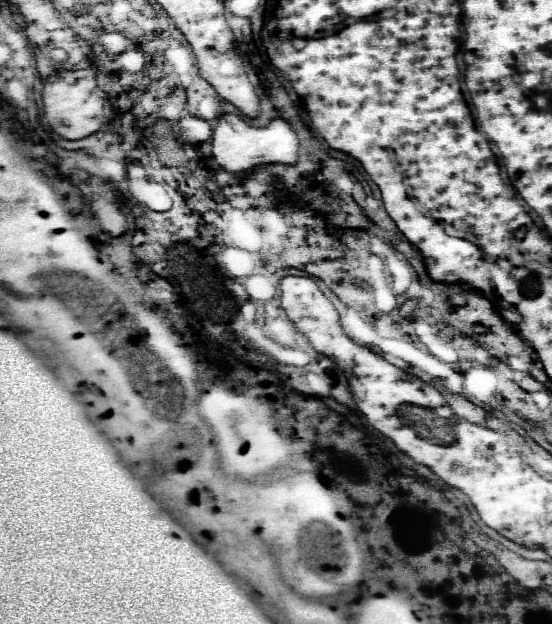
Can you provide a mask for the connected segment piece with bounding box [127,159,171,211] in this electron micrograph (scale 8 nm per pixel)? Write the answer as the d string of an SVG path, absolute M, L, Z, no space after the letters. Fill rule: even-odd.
M127 159L127 179L129 179L129 191L131 195L145 207L153 211L167 211L171 209L171 197L167 189L161 183L149 181L145 175L145 169L139 165L139 161Z

